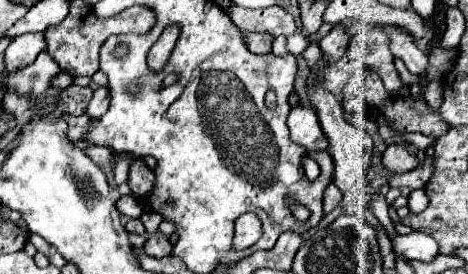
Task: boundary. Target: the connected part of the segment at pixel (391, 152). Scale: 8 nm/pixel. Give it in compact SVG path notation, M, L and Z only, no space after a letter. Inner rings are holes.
M389 145L383 153L383 165L393 173L407 173L419 165L419 159L411 155L403 145Z

